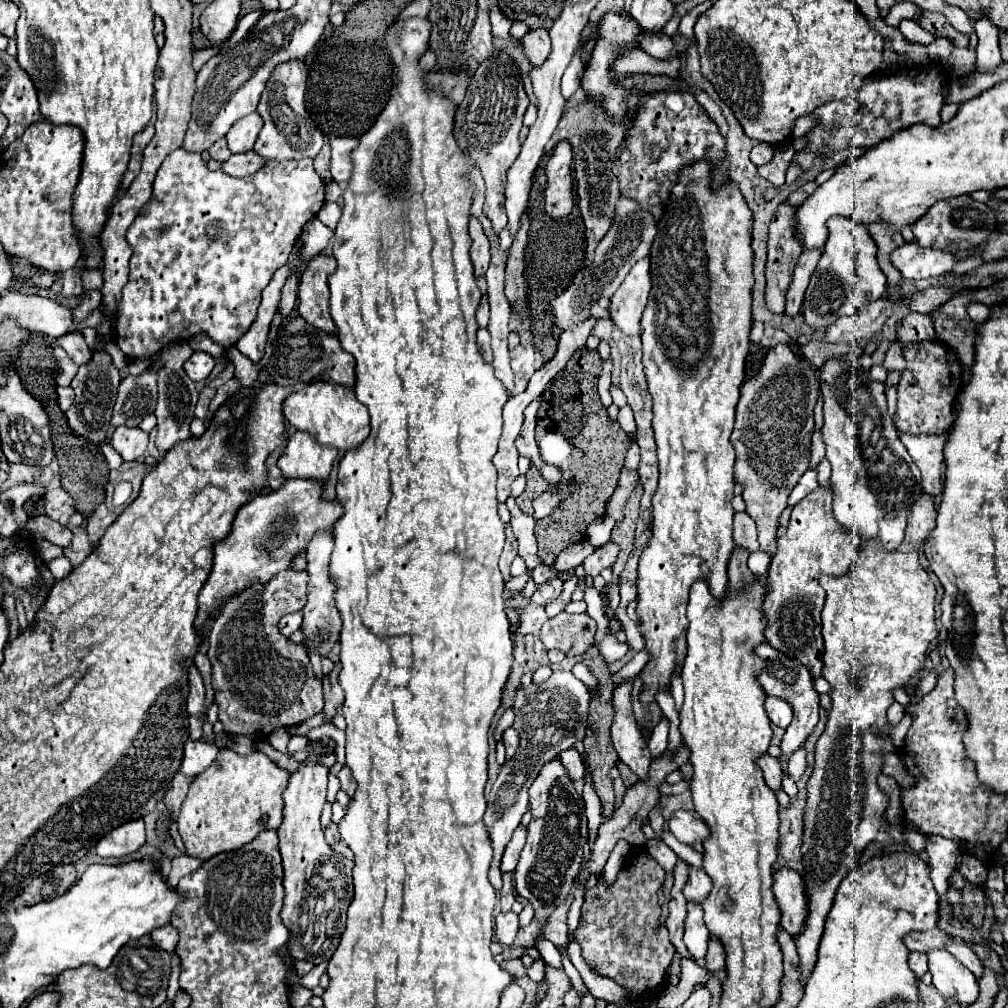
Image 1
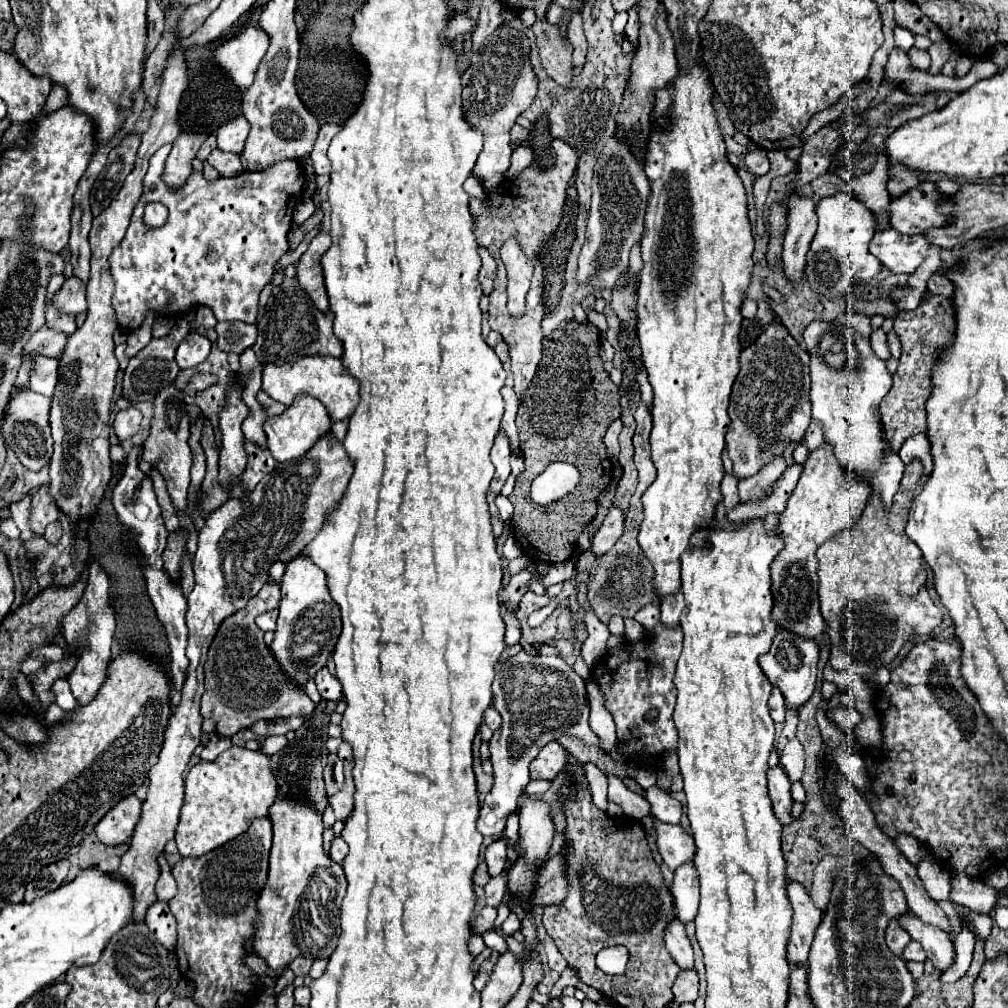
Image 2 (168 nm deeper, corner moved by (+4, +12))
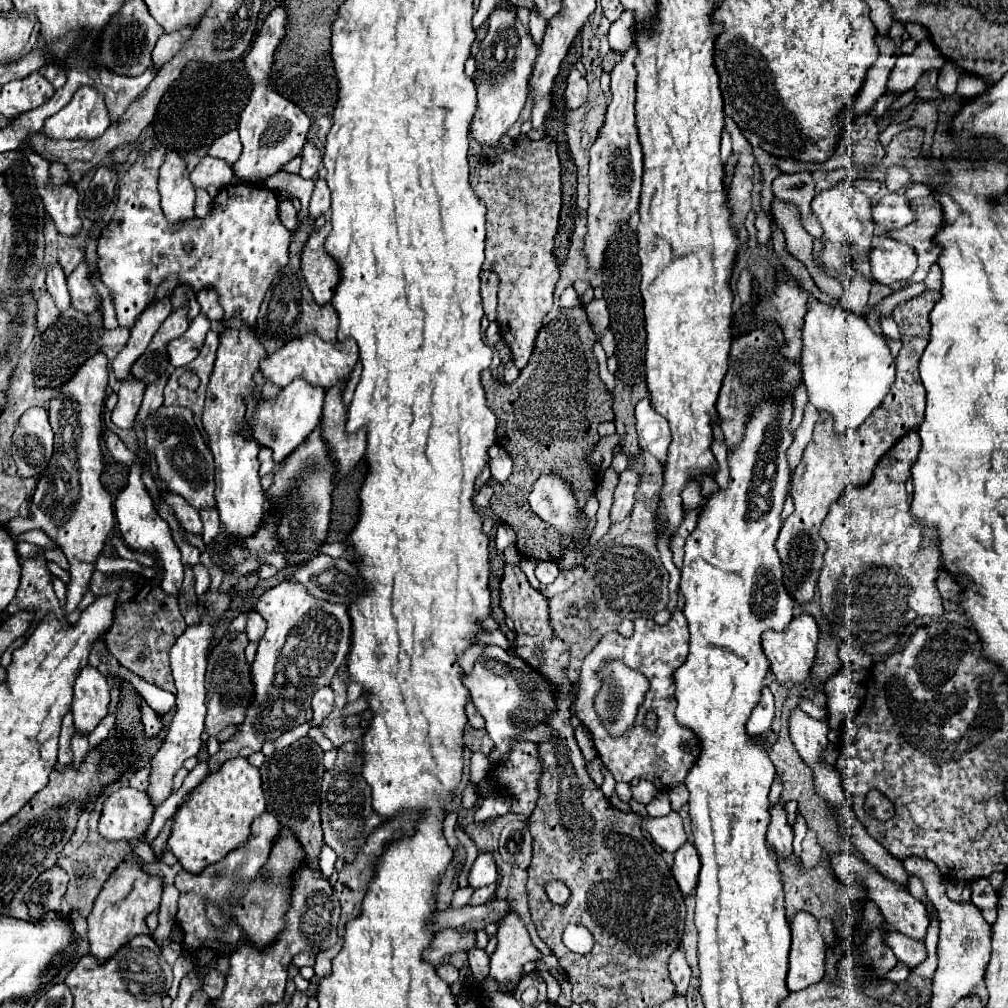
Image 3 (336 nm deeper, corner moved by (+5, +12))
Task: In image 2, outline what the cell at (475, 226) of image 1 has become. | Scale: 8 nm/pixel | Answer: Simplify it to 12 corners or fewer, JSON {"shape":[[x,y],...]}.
{"shape":[[482,246],[480,284],[484,294],[492,292],[496,262]]}

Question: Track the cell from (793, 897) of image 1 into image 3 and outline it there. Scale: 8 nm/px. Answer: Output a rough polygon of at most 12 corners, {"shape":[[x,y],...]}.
{"shape":[[811,914],[791,922],[787,988],[825,976],[825,940]]}

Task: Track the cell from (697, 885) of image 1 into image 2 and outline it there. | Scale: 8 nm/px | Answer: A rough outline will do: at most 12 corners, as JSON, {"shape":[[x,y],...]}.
{"shape":[[654,820],[658,850],[672,872],[694,862],[694,838]]}

